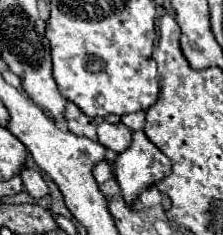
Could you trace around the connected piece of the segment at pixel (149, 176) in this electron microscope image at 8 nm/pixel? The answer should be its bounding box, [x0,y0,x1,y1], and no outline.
[114,130,170,208]

